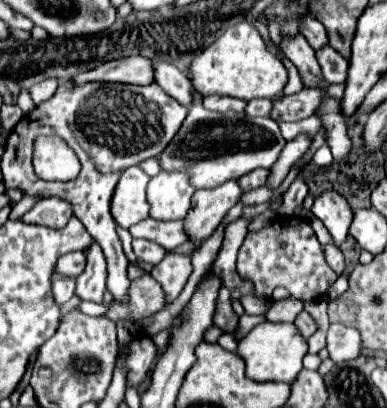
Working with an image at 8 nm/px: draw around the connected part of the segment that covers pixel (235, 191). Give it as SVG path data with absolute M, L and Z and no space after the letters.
M227 181L215 189L199 189L191 199L191 211L185 215L187 239L195 243L195 249L219 227L227 211L241 199L241 189L237 181Z

